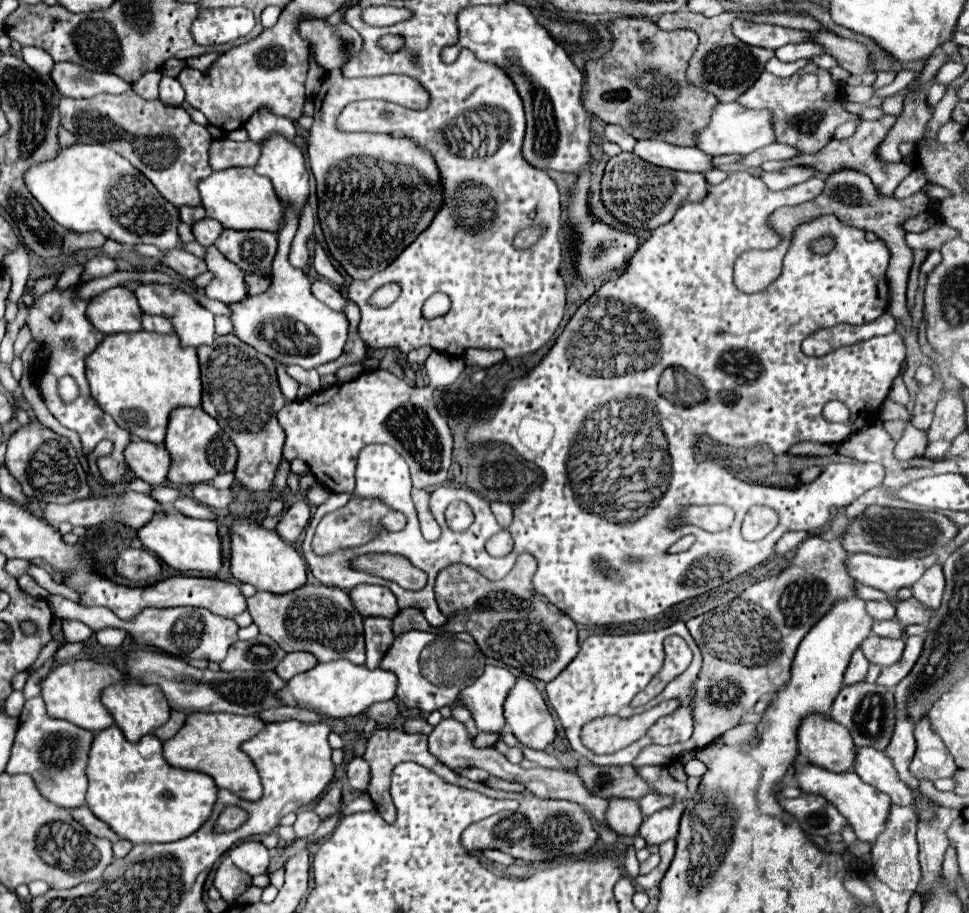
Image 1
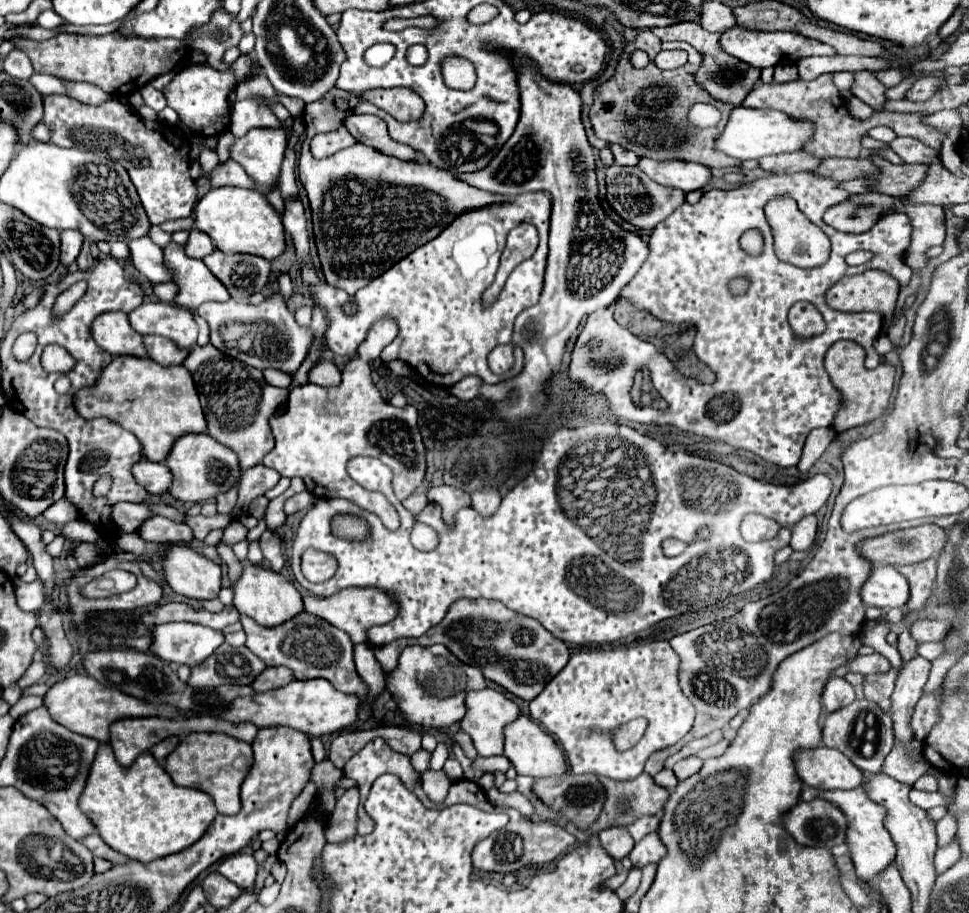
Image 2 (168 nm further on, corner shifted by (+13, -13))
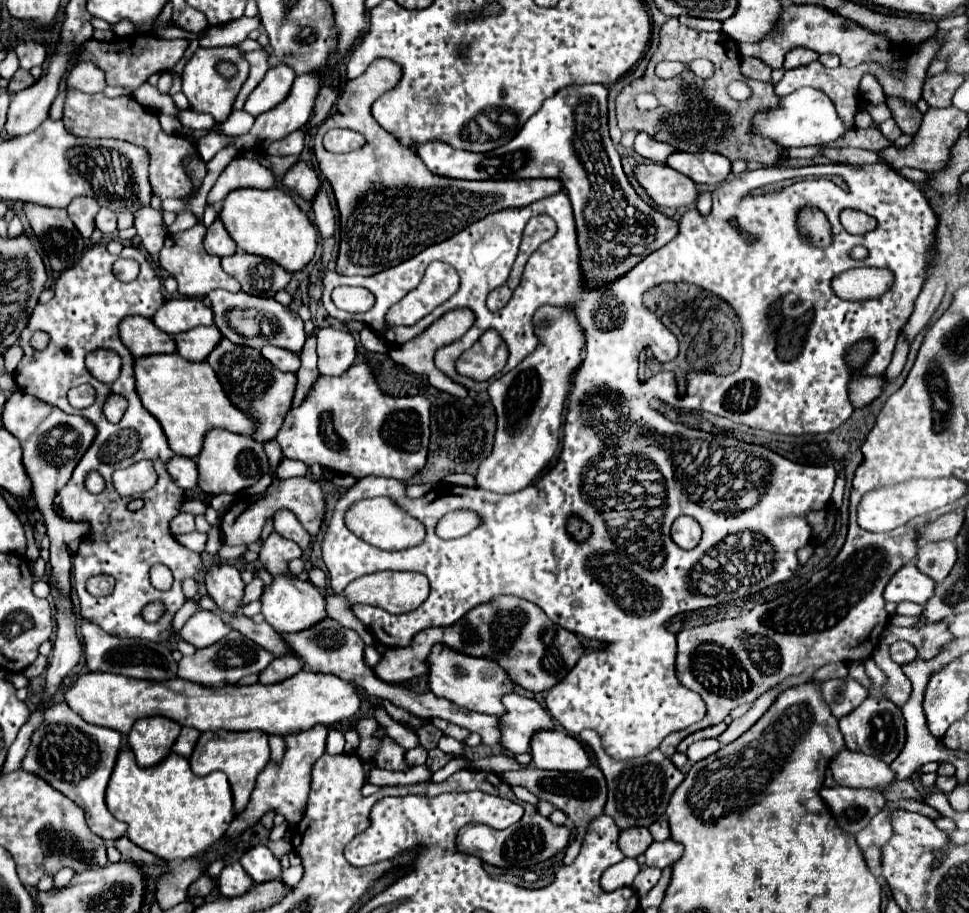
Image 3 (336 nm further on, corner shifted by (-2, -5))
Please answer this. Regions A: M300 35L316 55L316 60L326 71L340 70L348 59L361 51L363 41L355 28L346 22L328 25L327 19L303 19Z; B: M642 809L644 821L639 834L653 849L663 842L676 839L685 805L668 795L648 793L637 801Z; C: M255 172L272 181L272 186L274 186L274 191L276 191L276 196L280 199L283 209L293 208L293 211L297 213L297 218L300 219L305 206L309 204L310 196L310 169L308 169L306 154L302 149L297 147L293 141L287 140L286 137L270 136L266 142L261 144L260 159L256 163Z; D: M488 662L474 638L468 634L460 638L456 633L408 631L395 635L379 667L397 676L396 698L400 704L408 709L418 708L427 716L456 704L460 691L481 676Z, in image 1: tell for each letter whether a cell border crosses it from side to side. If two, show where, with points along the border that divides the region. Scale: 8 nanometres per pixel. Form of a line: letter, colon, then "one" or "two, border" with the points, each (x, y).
A: one
B: two, border (675, 801), (658, 808), (645, 817)
C: one
D: one

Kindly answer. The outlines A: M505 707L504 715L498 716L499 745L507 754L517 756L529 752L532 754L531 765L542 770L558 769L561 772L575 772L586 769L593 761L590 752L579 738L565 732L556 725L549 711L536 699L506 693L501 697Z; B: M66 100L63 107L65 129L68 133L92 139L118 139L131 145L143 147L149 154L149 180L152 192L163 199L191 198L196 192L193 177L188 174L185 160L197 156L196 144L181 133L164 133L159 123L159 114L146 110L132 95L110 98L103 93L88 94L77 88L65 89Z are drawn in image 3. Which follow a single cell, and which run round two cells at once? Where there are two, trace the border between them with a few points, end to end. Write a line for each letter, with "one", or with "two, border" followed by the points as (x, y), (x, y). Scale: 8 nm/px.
A: two, border (556, 726), (537, 730), (529, 742), (529, 751)
B: one

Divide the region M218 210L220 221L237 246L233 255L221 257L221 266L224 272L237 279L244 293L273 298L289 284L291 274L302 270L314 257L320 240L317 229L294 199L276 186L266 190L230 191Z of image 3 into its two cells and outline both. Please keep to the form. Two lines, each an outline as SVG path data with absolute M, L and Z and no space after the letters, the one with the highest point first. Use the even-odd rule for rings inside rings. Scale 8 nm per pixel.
M276 186L266 190L240 188L230 191L218 210L220 221L236 242L237 250L272 259L291 274L302 270L314 257L320 240L317 229L294 199Z
M237 250L233 255L221 257L224 272L237 279L241 291L258 297L274 297L274 294L284 290L291 281L291 273L278 263Z

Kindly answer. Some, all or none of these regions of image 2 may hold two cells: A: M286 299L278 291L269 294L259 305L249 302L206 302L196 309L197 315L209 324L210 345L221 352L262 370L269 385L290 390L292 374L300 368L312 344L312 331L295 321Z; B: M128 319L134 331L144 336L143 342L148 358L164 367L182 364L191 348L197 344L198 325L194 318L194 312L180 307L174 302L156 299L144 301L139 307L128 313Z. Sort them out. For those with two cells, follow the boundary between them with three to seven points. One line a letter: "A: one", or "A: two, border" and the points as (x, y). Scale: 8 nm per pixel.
A: two, border (261, 369), (271, 367), (291, 375)
B: two, border (143, 335), (159, 334), (172, 340), (179, 347), (190, 348)

